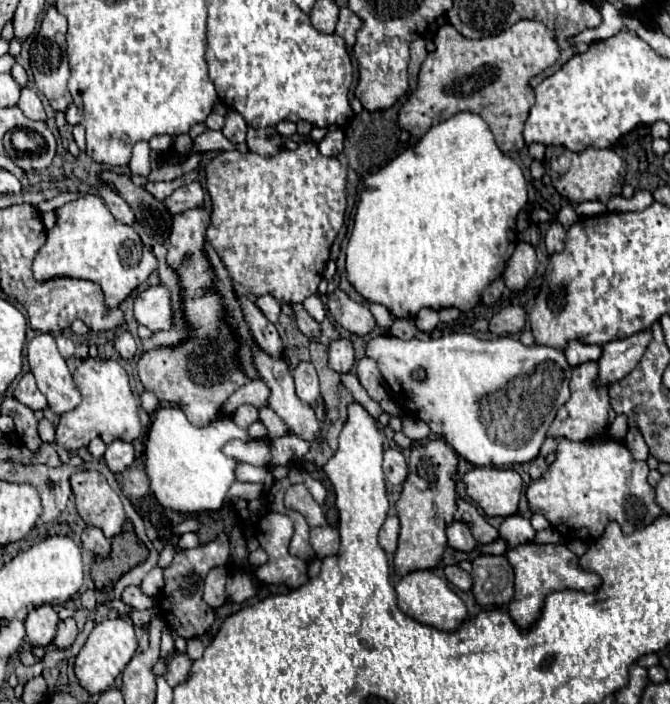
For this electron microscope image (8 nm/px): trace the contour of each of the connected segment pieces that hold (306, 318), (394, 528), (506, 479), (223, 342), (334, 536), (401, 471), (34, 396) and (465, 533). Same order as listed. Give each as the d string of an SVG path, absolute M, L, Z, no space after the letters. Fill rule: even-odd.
M294 305L294 311L296 311L298 329L300 329L308 339L318 339L318 337L320 337L320 323L316 323L316 321L304 311L302 305Z
M388 517L380 529L380 535L378 535L378 541L382 545L382 549L388 553L388 555L394 555L396 547L398 547L398 531L400 531L400 523L398 523L398 517Z
M474 467L462 481L472 501L488 517L508 517L518 513L522 497L522 477L508 467Z
M196 207L182 211L172 221L168 263L180 275L184 287L184 309L186 319L192 325L194 337L178 349L156 349L148 351L138 361L138 375L146 391L152 391L160 401L176 403L190 423L206 425L220 415L222 403L248 379L240 373L236 363L236 337L226 321L222 321L222 303L216 293L212 293L212 269L204 257L204 231L210 225L210 215L206 209Z
M312 527L310 543L318 555L318 559L336 555L340 549L340 533L334 527Z
M388 449L384 453L384 473L392 485L402 485L408 475L408 465L400 449Z
M26 373L26 375L20 379L20 383L16 385L14 397L16 397L22 405L30 407L32 411L46 409L46 405L48 405L48 403L46 403L46 397L40 393L40 389L38 389L36 379L34 379L32 373Z
M454 521L450 527L448 527L448 545L456 551L464 551L464 553L470 553L478 547L476 539L472 537L470 529L466 527L466 523L460 523L460 521Z

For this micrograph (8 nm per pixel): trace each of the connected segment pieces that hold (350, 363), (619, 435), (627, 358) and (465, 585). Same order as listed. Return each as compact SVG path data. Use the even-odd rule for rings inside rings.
M338 339L330 345L328 365L338 375L344 375L344 373L352 371L352 367L354 367L354 349L352 349L352 343L348 339Z
M616 419L616 421L610 425L608 435L610 435L610 439L614 439L614 441L618 441L618 443L620 443L620 441L626 437L626 431L628 431L626 421L624 421L624 419Z
M648 329L620 341L606 343L602 347L602 357L598 359L598 365L600 365L598 381L610 385L626 377L642 359L650 339L652 339L652 331Z
M458 565L446 567L446 577L448 577L448 581L450 581L454 587L458 587L458 589L462 589L462 591L470 591L470 589L472 589L472 577L470 577L470 573L462 571Z

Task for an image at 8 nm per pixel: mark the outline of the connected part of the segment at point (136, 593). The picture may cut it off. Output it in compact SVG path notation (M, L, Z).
M126 587L126 591L122 593L122 601L132 605L134 609L140 609L140 611L152 609L152 605L156 605L156 601L148 595L144 595L140 587Z

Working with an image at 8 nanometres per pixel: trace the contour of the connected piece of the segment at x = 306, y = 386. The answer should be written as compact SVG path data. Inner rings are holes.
M300 363L294 371L294 381L296 381L296 395L302 403L314 407L318 397L320 397L320 387L318 387L318 375L312 363Z

